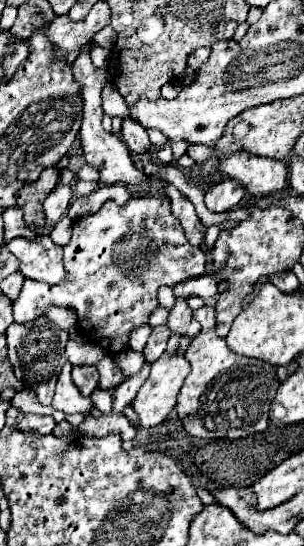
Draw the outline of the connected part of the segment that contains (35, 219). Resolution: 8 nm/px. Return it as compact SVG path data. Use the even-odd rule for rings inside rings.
M47 167L47 169L43 169L41 177L35 183L25 183L19 189L17 207L21 207L25 211L25 223L27 225L35 225L35 227L45 225L43 201L55 189L57 177L59 177L59 169L57 167Z

